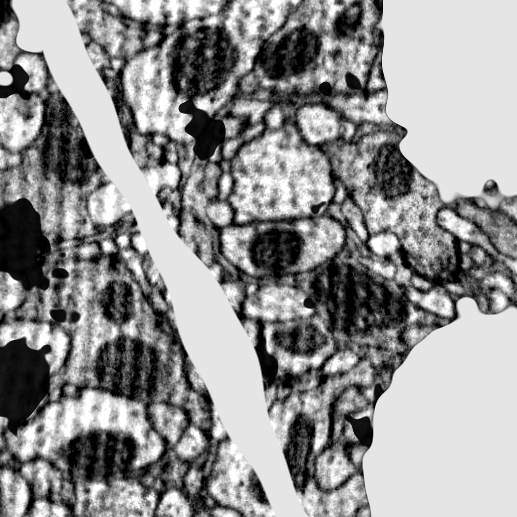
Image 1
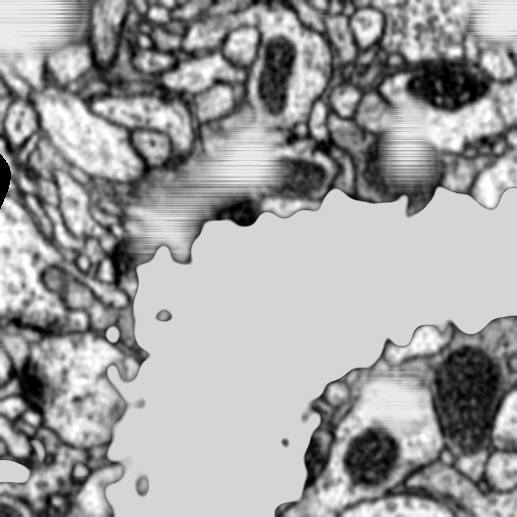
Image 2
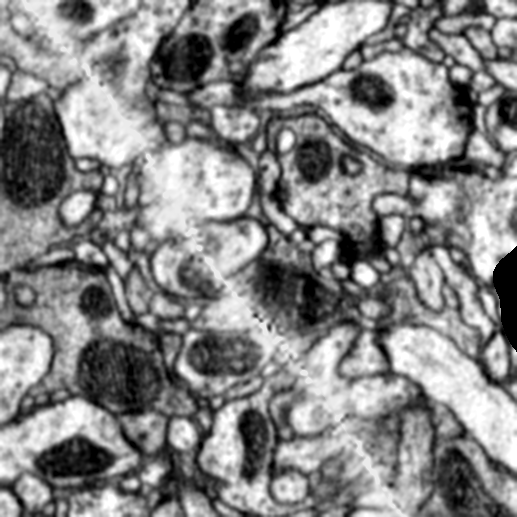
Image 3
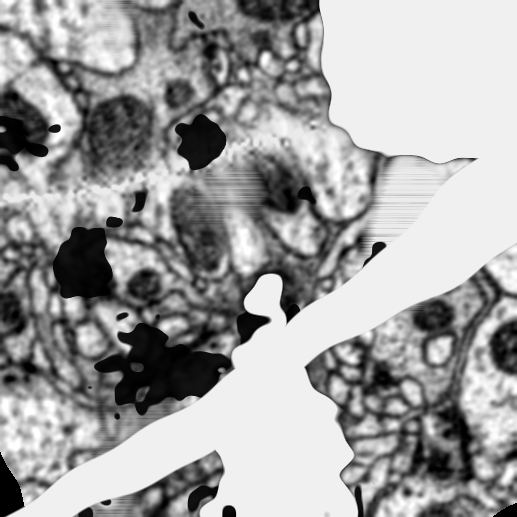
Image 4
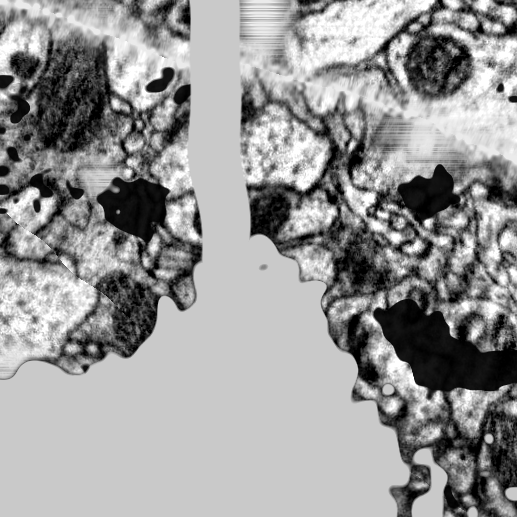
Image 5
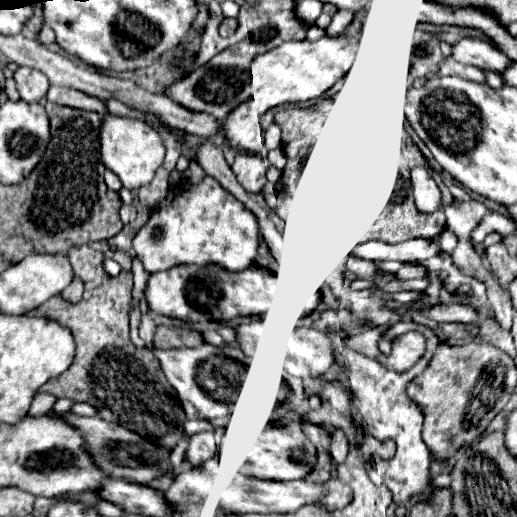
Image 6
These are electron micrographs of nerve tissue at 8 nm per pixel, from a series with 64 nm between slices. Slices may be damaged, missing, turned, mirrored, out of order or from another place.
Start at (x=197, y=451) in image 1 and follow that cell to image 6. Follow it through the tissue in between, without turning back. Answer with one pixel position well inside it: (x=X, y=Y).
(x=202, y=448)

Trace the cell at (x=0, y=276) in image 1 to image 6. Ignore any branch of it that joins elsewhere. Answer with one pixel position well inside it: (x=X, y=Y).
(x=19, y=290)

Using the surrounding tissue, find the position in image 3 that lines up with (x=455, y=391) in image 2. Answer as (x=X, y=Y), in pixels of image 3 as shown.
(x=44, y=158)

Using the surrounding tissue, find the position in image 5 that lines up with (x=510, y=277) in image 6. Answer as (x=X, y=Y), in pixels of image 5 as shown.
(x=496, y=227)

